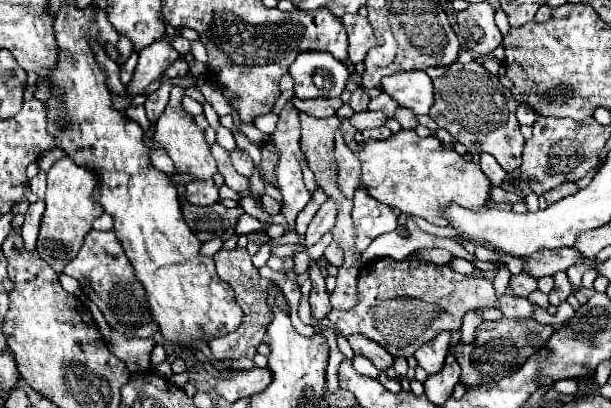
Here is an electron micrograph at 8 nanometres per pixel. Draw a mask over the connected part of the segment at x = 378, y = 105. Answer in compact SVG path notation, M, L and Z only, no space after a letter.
M381 92L381 94L375 96L375 98L371 98L371 102L369 102L369 110L381 110L381 112L385 112L389 118L393 118L395 108L397 108L397 102L395 102L389 94L385 94L385 92Z

